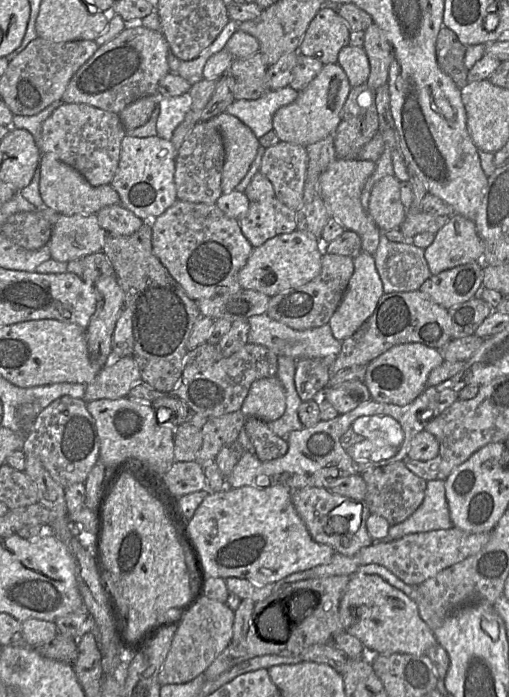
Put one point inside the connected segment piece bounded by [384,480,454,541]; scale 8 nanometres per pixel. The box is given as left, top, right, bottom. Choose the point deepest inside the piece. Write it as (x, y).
(433, 514)

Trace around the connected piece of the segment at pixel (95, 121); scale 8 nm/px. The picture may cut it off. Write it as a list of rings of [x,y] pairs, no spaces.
[[[63,103],[42,123],[40,151],[53,154],[57,159],[77,170],[93,186],[110,184],[118,168],[121,142],[126,135],[119,113],[84,103]]]

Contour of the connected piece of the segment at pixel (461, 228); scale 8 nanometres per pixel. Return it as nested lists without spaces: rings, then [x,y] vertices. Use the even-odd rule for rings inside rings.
[[[452,213],[446,224],[435,234],[433,243],[424,250],[425,259],[428,263],[431,275],[437,275],[442,271],[473,262],[478,262],[485,266],[482,262],[484,254],[483,242],[478,234],[476,224],[473,220],[459,214]]]

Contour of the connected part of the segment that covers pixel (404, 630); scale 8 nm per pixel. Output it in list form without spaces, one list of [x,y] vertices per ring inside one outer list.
[[[355,573],[341,599],[339,615],[344,630],[357,637],[370,655],[404,653],[425,655],[428,649],[437,644],[433,631],[422,620],[417,603],[398,588],[392,586],[377,574]]]

